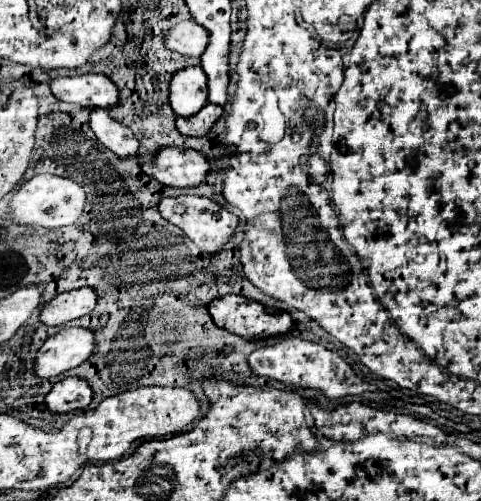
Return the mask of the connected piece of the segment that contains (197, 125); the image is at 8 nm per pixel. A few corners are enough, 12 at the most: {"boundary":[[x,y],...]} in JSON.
{"boundary":[[207,104],[191,118],[177,118],[185,136],[207,136],[223,108]]}

